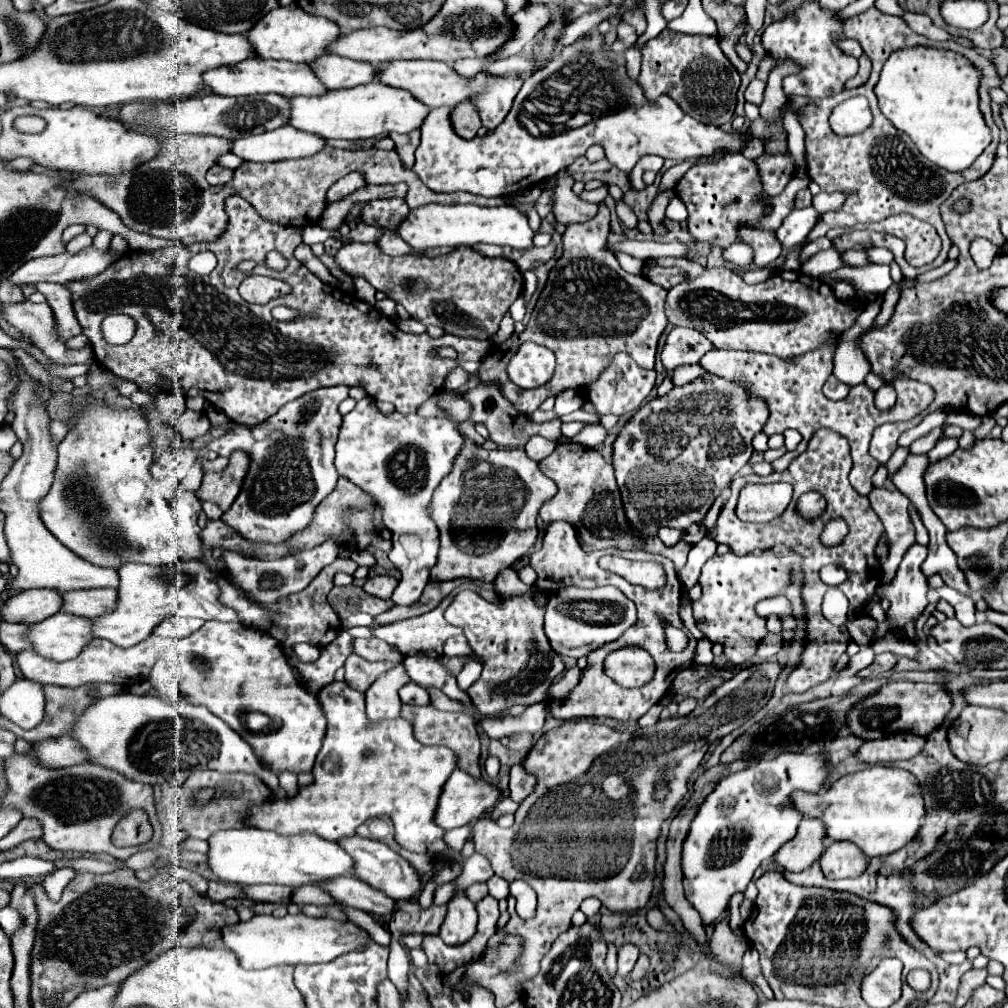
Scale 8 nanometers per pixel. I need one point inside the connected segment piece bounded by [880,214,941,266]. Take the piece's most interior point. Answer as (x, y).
(923, 244)

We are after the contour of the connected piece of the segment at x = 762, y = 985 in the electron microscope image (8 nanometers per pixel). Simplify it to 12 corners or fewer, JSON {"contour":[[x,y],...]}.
{"contour":[[755,948],[743,954],[743,970],[747,982],[761,996],[775,998],[767,980],[763,980]]}

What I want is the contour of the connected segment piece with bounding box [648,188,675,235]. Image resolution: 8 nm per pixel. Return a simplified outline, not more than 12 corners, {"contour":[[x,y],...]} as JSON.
{"contour":[[673,188],[659,194],[648,212],[655,234],[667,232],[663,221],[665,210],[675,196]]}

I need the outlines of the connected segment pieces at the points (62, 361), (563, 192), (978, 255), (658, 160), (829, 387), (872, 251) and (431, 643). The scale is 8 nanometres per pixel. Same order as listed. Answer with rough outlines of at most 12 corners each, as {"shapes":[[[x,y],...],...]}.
{"shapes":[[[29,300],[1,304],[13,328],[35,340],[51,364],[93,362],[91,350],[57,340],[53,312]],[[571,176],[550,179],[551,206],[561,224],[591,220],[599,206],[573,194]],[[982,238],[969,252],[979,269],[991,266],[1001,248]],[[645,155],[633,168],[631,184],[645,190],[646,171],[659,172],[663,158]],[[827,378],[823,394],[831,400],[843,400],[849,394],[837,378]],[[869,248],[873,264],[891,264],[893,256],[885,248]],[[456,587],[431,612],[397,624],[373,626],[377,638],[401,656],[443,654],[457,636],[443,618],[462,590]]]}

